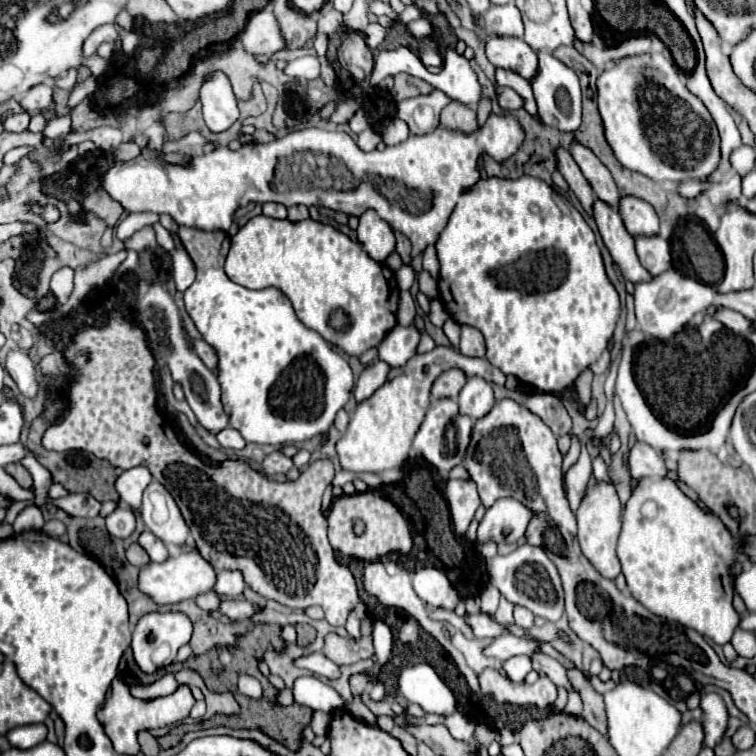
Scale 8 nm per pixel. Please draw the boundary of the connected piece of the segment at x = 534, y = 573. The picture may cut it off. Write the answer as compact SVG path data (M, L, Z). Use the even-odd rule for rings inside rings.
M520 545L510 555L496 555L486 561L490 583L514 605L530 609L534 615L544 617L546 621L558 621L564 615L564 591L560 575L554 563L548 559L544 549L534 545Z

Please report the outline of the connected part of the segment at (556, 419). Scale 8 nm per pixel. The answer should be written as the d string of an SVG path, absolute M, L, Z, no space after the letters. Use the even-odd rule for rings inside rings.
M534 393L528 397L526 407L536 413L552 431L554 435L562 437L572 427L572 419L568 411L564 409L562 401L552 393Z

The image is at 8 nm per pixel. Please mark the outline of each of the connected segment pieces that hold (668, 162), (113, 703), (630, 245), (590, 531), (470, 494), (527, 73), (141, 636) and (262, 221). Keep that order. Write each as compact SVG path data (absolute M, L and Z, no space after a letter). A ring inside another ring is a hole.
M626 57L614 69L602 73L598 85L598 109L604 121L606 139L616 159L630 171L638 171L654 181L688 181L710 177L720 163L718 129L704 103L686 89L686 75L676 65L658 69L646 57Z
M114 679L112 693L110 693L108 701L104 703L104 709L100 709L100 721L104 721L104 729L106 729L110 741L114 743L114 749L118 753L138 755L140 745L138 745L136 737L138 737L140 731L152 731L152 729L160 729L160 727L166 727L166 725L180 723L182 719L188 717L194 703L196 703L196 699L194 699L188 685L178 685L178 689L174 693L146 701L146 699L132 697L128 685L122 679Z
M596 201L596 213L594 213L596 225L600 229L600 235L604 239L604 245L608 247L614 263L622 271L624 279L630 283L646 283L654 277L640 265L636 249L634 249L634 237L626 231L622 217L616 209L610 205L604 205L604 201Z
M598 483L596 487L588 487L582 505L576 511L578 519L578 541L582 553L596 567L596 571L606 579L616 579L620 575L620 561L616 555L616 541L622 529L622 505L616 495L616 489L608 483Z
M450 479L444 493L446 493L448 505L450 505L450 515L452 515L456 533L466 535L466 529L468 529L470 521L474 519L476 509L480 507L476 483L474 481Z
M488 37L486 55L492 65L512 69L520 77L532 81L538 73L538 57L530 45L516 37Z
M148 613L144 615L134 633L132 633L132 651L134 651L134 659L138 663L138 667L144 673L154 673L160 667L166 667L170 663L176 661L176 651L186 645L190 641L192 635L192 623L184 613Z
M258 215L250 219L244 227L240 227L240 231L232 237L232 249L224 267L232 281L248 289L278 287L290 299L296 317L308 329L318 331L328 343L340 347L348 355L360 357L364 351L378 347L384 341L386 333L396 327L398 283L394 271L390 271L382 263L372 261L358 243L350 241L344 233L332 229L330 225L312 219L290 223L288 219L278 221L266 215Z

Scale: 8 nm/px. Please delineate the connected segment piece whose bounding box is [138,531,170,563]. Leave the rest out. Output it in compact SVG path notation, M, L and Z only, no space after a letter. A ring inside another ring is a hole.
M144 531L144 533L140 535L138 543L146 549L146 553L150 555L150 561L160 563L160 561L164 561L164 559L170 555L170 551L166 549L166 545L164 545L156 535L152 535L150 531Z

